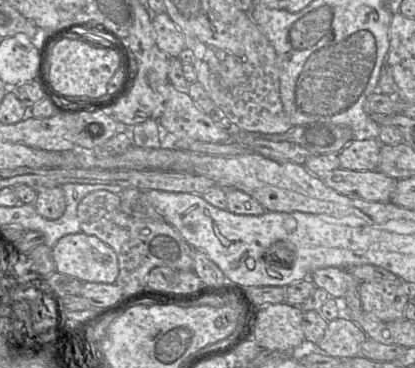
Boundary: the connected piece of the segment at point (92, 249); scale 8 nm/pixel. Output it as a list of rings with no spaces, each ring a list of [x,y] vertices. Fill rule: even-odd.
[[[83,232],[60,238],[52,248],[55,271],[72,276],[80,282],[113,284],[119,272],[115,251],[102,240]]]

